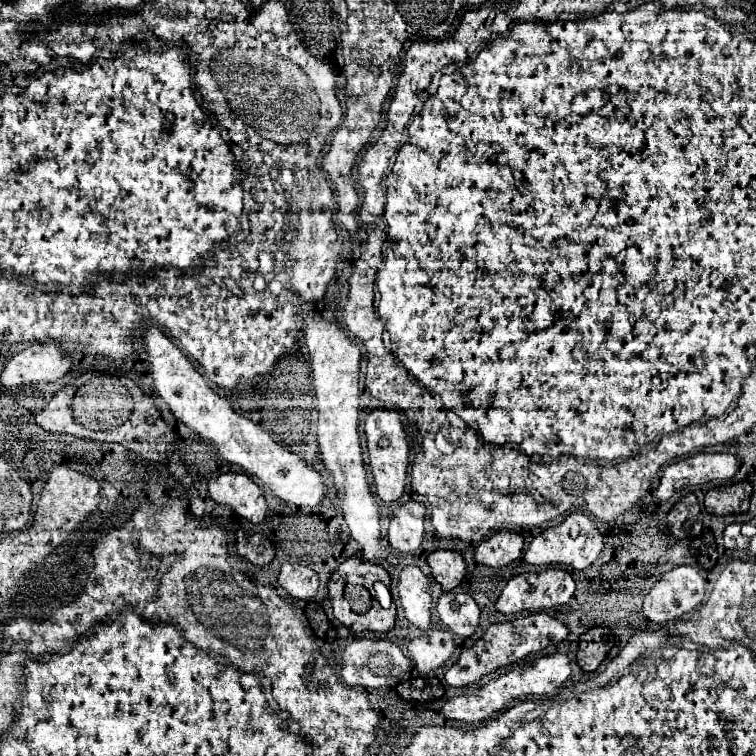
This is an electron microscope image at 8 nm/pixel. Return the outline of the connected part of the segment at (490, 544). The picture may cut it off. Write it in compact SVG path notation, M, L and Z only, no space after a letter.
M514 531L496 533L476 547L474 559L488 567L504 567L516 561L522 555L522 549L524 549L524 539L518 533Z

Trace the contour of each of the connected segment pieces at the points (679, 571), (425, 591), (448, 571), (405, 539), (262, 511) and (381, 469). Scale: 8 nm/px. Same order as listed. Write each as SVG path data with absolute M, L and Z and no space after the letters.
M674 567L646 595L644 617L654 623L682 617L702 601L704 591L706 581L696 567Z
M414 565L402 569L398 581L398 593L404 607L404 615L410 623L428 631L432 627L432 591L430 579Z
M438 549L428 557L434 579L442 585L444 591L458 587L466 577L466 561L458 551Z
M406 501L400 505L390 523L388 543L400 553L416 551L424 541L424 517L426 507L422 503Z
M222 473L210 481L208 495L222 505L230 505L252 523L262 523L268 511L262 489L242 473Z
M384 409L370 411L364 421L364 429L366 429L366 447L370 455L370 469L376 483L376 495L382 501L398 501L404 495L408 453L410 453L408 433L402 427L400 415L396 411L384 411Z

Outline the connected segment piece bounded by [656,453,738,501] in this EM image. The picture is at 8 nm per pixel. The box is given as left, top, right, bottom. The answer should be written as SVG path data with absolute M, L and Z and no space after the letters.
M730 453L692 455L684 461L678 461L666 467L666 473L662 475L660 485L656 489L656 497L660 501L670 499L678 489L678 481L682 479L688 479L688 485L700 485L716 479L726 481L736 473L736 467L738 467L738 461Z

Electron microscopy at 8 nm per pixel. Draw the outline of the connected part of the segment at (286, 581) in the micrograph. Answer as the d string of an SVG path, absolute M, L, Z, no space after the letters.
M284 563L278 583L296 599L310 599L318 591L318 575L304 563Z

